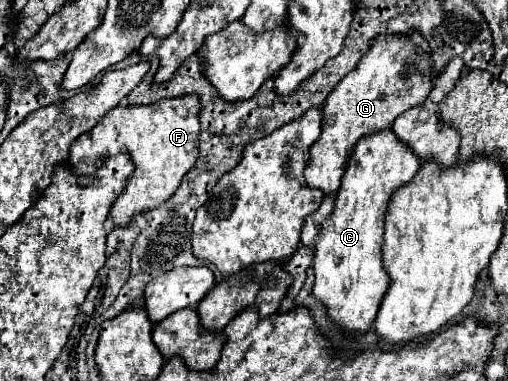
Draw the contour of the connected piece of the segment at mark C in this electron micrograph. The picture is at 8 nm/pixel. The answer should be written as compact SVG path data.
M391 130L361 138L349 158L347 172L335 198L333 214L321 224L313 256L313 296L327 308L327 316L345 334L357 338L375 324L391 276L383 264L383 234L387 206L393 194L415 178L421 162L395 142Z

